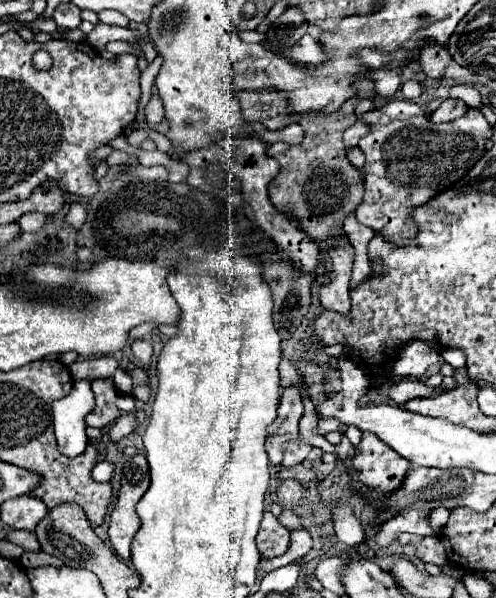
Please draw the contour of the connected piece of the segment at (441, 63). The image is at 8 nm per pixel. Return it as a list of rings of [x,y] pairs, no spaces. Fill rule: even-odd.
[[[428,42],[426,46],[422,46],[418,60],[420,60],[420,66],[422,66],[422,70],[428,78],[442,78],[444,68],[450,60],[450,54],[448,54],[446,46],[440,46],[440,44],[434,44],[434,42],[430,46],[430,42]]]

